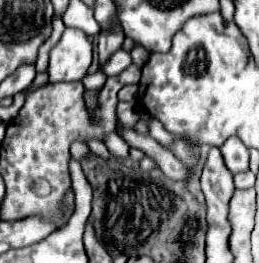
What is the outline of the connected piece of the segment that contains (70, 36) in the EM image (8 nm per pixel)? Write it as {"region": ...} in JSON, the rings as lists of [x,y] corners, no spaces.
{"region":[[[67,27],[61,41],[51,49],[49,81],[81,81],[91,65],[91,41],[81,29]]]}

